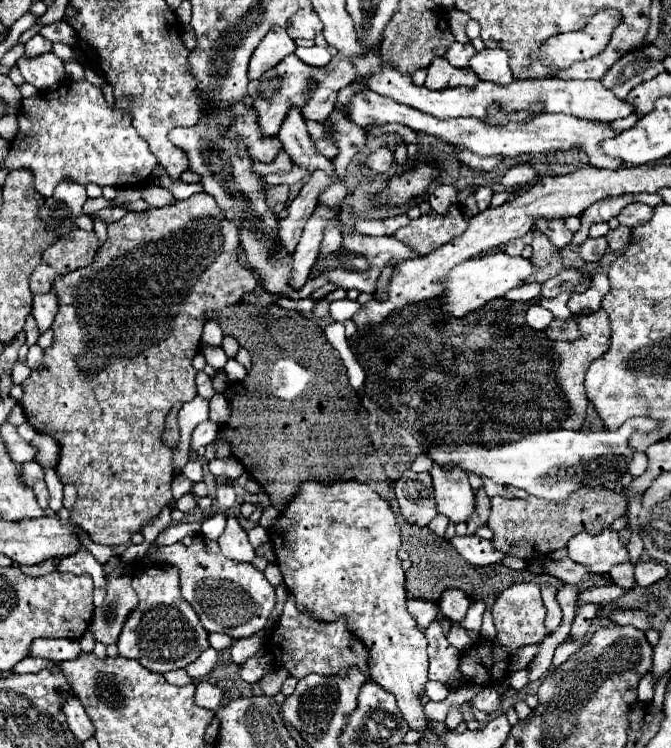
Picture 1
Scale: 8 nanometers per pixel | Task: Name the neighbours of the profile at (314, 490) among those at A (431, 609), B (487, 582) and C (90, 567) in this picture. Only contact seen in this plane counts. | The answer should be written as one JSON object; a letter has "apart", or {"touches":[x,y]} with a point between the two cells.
{"A":{"touches":[412,616]},"B":{"touches":[400,534]},"C":"apart"}

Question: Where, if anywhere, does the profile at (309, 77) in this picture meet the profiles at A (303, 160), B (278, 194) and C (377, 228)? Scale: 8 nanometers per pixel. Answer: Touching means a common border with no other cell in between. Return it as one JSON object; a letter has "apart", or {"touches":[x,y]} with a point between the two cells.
{"A":{"touches":[287,115]},"B":"apart","C":"apart"}

